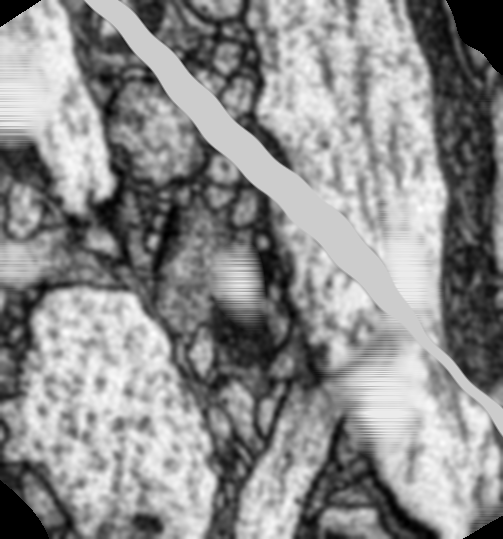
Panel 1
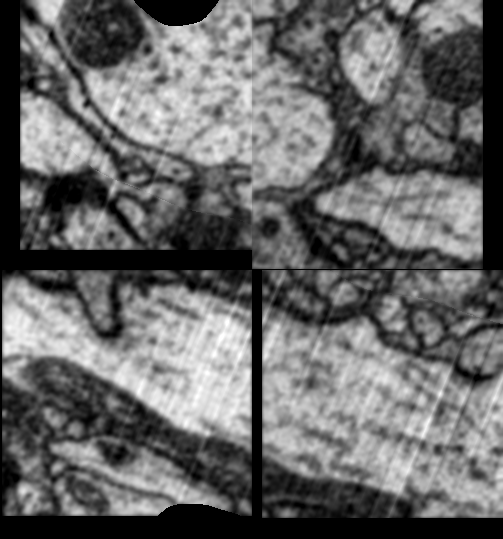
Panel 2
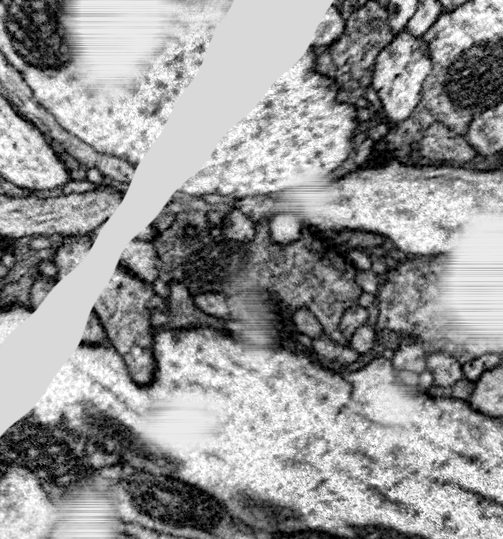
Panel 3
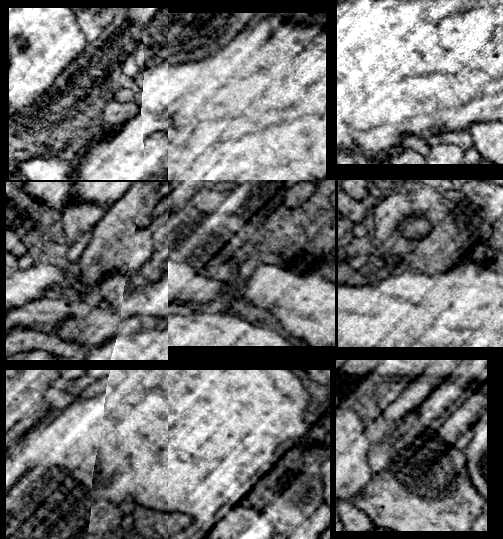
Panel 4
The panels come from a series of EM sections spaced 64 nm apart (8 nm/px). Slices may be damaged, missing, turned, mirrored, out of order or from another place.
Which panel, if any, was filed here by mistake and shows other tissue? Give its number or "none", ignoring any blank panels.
none

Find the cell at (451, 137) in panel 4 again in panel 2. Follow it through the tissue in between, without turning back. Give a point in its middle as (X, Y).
(448, 349)

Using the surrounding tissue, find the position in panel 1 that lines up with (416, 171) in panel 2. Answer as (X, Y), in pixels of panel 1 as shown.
(48, 205)

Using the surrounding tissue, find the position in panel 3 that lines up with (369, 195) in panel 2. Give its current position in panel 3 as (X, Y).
(383, 195)

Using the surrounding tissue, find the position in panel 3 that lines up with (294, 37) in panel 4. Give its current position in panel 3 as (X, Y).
(286, 506)

